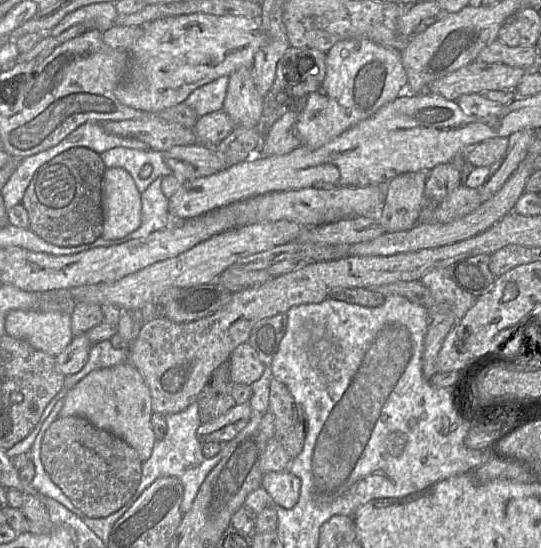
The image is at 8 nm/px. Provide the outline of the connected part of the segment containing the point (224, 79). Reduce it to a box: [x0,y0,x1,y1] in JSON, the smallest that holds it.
[185,76,229,117]

